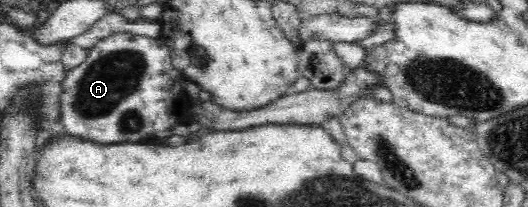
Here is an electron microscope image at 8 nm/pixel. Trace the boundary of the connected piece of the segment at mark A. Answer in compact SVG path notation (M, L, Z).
M115 31L112 34L100 38L99 42L92 44L92 46L86 48L86 58L74 66L74 68L66 69L63 75L63 80L60 84L60 94L58 96L58 119L60 124L63 124L66 133L78 135L82 138L90 138L95 142L102 144L110 143L124 143L124 142L138 142L142 143L152 140L156 144L165 145L168 142L170 136L174 136L174 128L178 124L184 124L194 120L192 114L190 114L189 108L191 107L192 100L189 95L182 90L182 80L185 78L184 74L181 73L174 63L171 61L172 49L165 38L150 38L144 34L136 34L133 31Z

